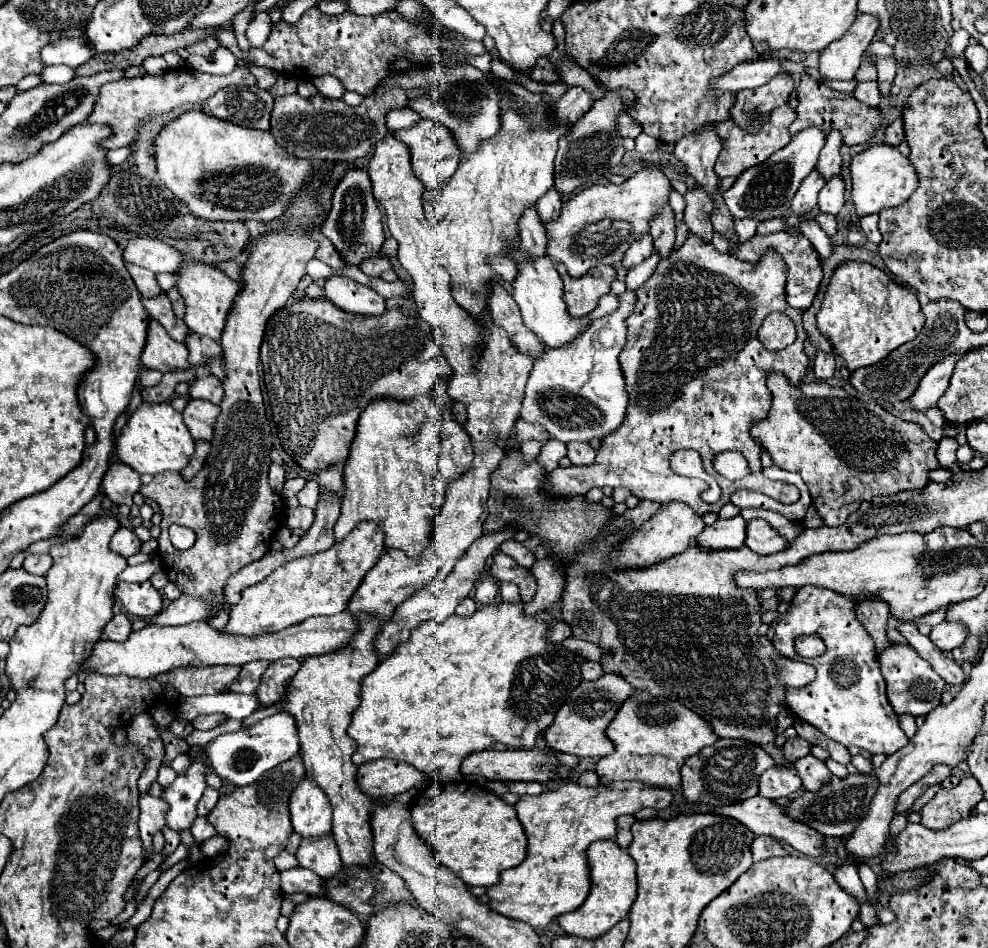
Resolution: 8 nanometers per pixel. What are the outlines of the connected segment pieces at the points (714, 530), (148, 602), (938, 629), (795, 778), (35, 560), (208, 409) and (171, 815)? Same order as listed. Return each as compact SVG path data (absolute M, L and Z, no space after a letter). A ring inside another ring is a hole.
M741 516L735 518L719 518L715 524L705 526L705 530L697 536L699 546L709 550L721 550L721 548L739 548L745 544L747 538L747 520Z
M119 582L115 590L115 600L139 618L151 618L161 612L161 594L151 586L151 582Z
M941 622L937 624L929 638L933 640L933 644L943 650L943 652L951 652L953 648L959 648L959 644L963 644L967 640L967 626L965 624L957 624L957 622Z
M773 766L759 776L759 796L765 796L769 800L789 796L799 788L801 788L801 780L795 768L775 768Z
M37 554L37 556L27 556L23 562L23 570L35 576L45 576L47 570L51 568L53 560L49 554Z
M189 398L183 410L183 422L195 440L211 440L217 416L219 408L209 400L199 400L199 398Z
M191 762L189 772L177 776L175 782L163 790L163 800L171 806L167 812L167 826L177 832L191 828L191 822L197 818L195 806L205 786L205 766L201 762Z

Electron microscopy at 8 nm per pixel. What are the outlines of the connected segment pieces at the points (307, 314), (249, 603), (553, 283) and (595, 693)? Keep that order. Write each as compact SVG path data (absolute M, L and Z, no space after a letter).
M307 298L279 308L267 324L269 328L261 344L261 364L273 418L279 426L285 452L309 472L317 472L327 464L345 464L357 418L373 398L391 396L409 400L429 394L437 380L449 380L453 376L453 368L449 368L437 344L439 332L423 318L407 316L401 308L387 308L381 316L359 316L343 312L331 300Z
M363 520L331 548L285 562L283 566L273 570L265 580L247 586L241 592L241 600L239 604L235 604L235 608L231 608L229 624L223 628L223 632L257 636L265 632L283 630L311 616L331 616L343 612L347 608L349 598L357 590L357 584L377 564L385 548L383 544L385 536L381 526L373 520Z
M521 238L507 240L507 244L511 250L507 254L517 264L517 278L513 282L513 298L521 308L523 322L527 322L527 328L531 328L537 334L537 338L549 348L559 348L559 346L569 344L587 322L601 318L605 314L611 314L619 306L619 298L609 294L599 300L599 306L589 316L583 316L583 318L567 316L567 306L563 300L563 282L555 270L555 264L547 256L527 256L527 252L521 248Z
M603 674L595 682L581 682L575 692L571 692L571 700L559 708L553 724L543 732L543 740L547 748L553 752L567 752L579 758L603 758L613 752L613 744L605 736L605 728L615 716L615 710L623 704L627 696L631 696L633 688L615 674Z

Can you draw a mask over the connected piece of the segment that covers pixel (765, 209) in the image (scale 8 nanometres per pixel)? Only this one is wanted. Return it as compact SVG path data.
M805 128L797 132L785 148L771 154L763 164L743 172L743 176L739 176L735 184L723 194L723 200L731 216L733 218L751 216L761 222L787 212L791 206L791 198L799 190L801 180L815 168L823 146L825 146L825 132L821 128Z

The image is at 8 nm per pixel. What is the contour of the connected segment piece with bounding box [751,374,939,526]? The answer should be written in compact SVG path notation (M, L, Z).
M771 374L769 386L773 392L773 404L769 416L751 428L755 440L773 456L773 462L783 468L801 474L807 484L819 518L825 526L843 524L849 514L857 510L863 500L875 496L889 496L903 490L921 490L929 484L929 472L939 468L935 458L937 444L923 432L919 424L905 422L881 404L867 398L857 398L849 386L829 386L827 382L811 382L791 388L785 376Z

